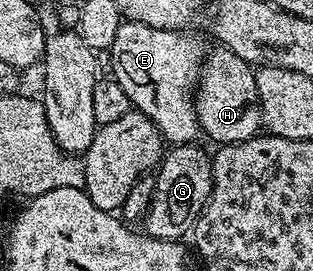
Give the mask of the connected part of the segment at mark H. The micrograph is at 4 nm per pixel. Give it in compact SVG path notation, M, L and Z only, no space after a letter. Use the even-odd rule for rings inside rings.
M222 47L208 52L199 69L199 84L195 87L195 117L199 120L202 136L212 137L219 145L232 145L238 141L248 141L251 137L260 136L263 125L263 113L259 110L259 96L255 82L256 70L245 59L233 55L233 51Z

